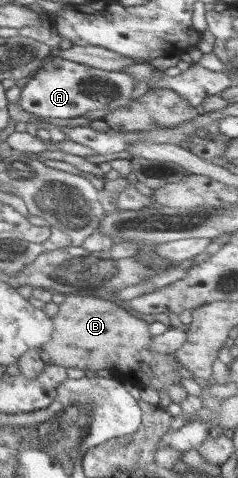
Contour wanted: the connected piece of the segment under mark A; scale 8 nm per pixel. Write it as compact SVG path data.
M55 53L52 54L52 59L43 61L42 67L21 88L17 104L23 112L40 118L70 119L96 110L105 110L108 113L131 103L131 93L135 85L135 80L121 71L93 69L60 59Z

